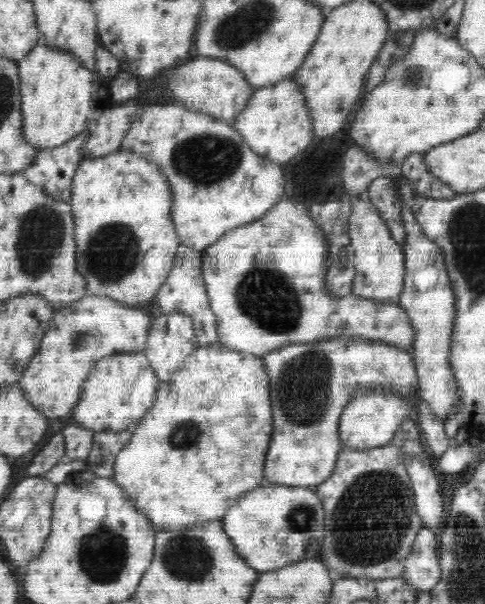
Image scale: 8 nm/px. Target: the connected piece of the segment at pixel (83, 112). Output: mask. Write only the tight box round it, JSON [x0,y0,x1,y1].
[18,42,108,149]

